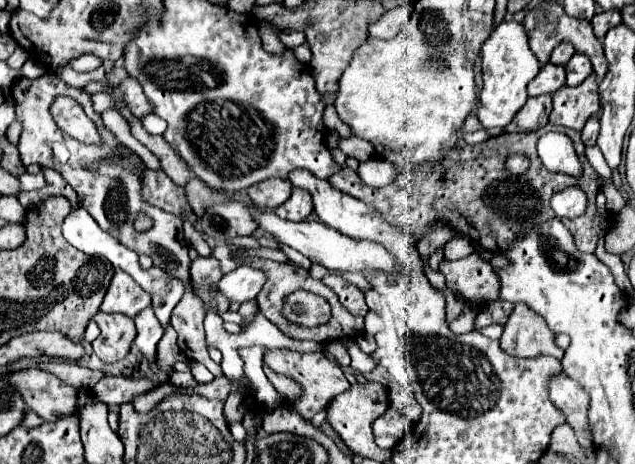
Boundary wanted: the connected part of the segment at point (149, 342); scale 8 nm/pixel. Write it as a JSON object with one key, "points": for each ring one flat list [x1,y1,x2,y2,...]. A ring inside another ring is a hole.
{"points":[[147,307,143,309,137,317,135,317,135,325,137,325,137,337,135,337,135,343,145,357,155,357,155,351,157,351,157,343,159,339,163,337,165,329,161,327,161,323,157,321,155,313,153,313,153,307]]}

